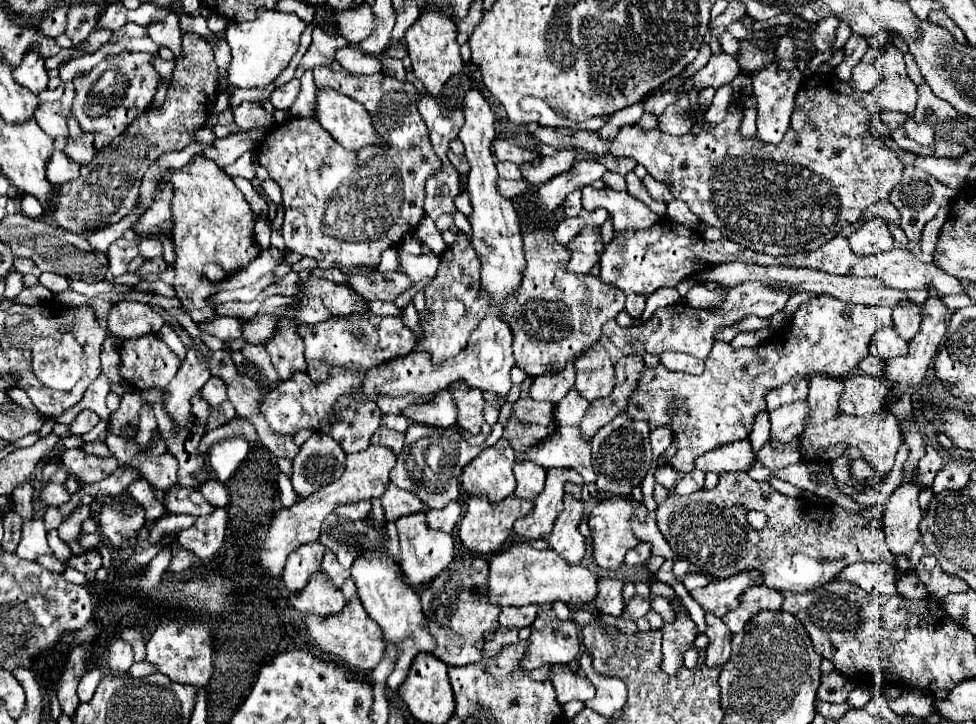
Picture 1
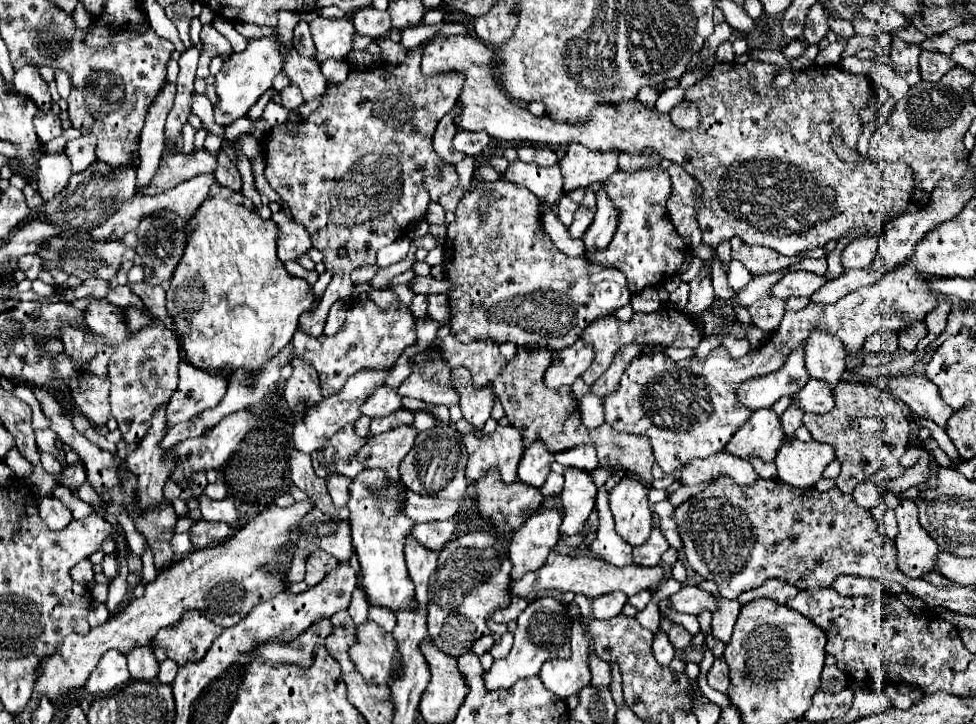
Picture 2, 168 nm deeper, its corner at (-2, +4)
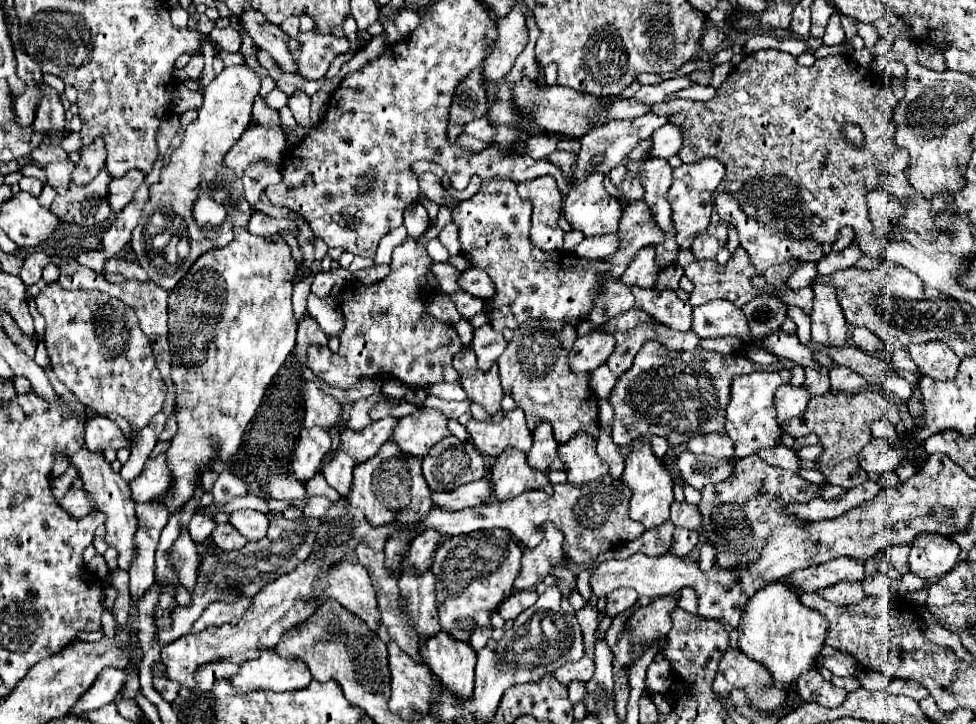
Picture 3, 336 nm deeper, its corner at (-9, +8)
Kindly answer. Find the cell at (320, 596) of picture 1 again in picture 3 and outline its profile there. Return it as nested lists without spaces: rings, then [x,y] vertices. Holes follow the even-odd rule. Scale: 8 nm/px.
[[[262,650],[262,654],[256,660],[244,662],[242,670],[236,676],[232,676],[230,682],[242,692],[286,692],[306,688],[312,682],[312,674],[302,658],[286,658],[274,650]]]

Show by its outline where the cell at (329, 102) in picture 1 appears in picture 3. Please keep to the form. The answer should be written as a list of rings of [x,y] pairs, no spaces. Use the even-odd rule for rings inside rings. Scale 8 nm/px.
[[[248,10],[240,16],[244,30],[252,36],[252,40],[266,52],[270,52],[274,56],[274,60],[282,66],[282,70],[298,74],[298,66],[294,60],[294,54],[288,48],[290,36],[280,30],[280,26],[272,24],[270,20],[266,20],[260,12]]]

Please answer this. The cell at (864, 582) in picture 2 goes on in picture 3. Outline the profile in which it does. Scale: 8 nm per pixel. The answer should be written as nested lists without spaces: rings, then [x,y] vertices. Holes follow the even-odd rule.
[[[836,582],[834,586],[828,586],[824,590],[824,598],[830,600],[830,602],[838,602],[838,604],[856,604],[860,600],[866,598],[866,592],[864,592],[864,586],[862,582]]]

